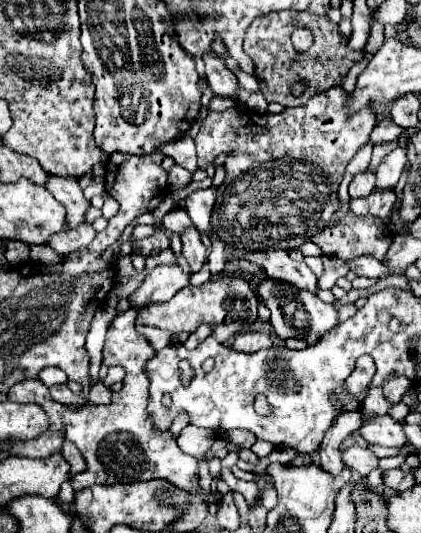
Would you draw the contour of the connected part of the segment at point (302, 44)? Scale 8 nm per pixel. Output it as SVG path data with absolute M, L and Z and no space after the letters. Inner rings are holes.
M298 28L296 33L292 34L291 41L295 52L305 52L313 44L313 36L307 28Z

